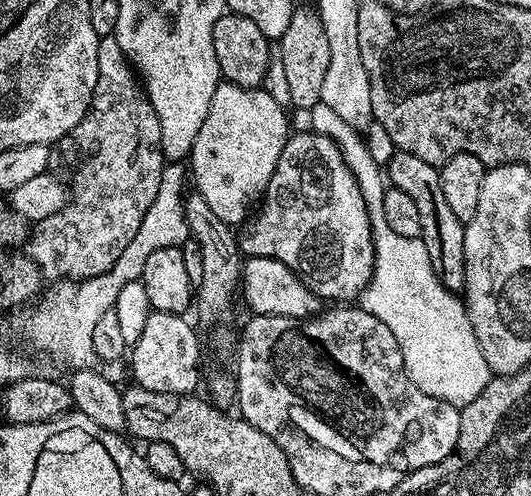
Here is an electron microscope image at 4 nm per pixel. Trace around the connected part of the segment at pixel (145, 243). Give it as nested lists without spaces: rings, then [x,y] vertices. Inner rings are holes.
[[[165,163],[162,182],[158,186],[158,198],[150,202],[150,210],[146,210],[146,218],[138,234],[134,234],[130,246],[122,250],[122,255],[118,262],[114,262],[110,271],[79,282],[64,278],[53,283],[56,285],[49,290],[48,296],[46,292],[43,297],[44,304],[37,303],[37,308],[24,320],[24,336],[34,351],[41,352],[44,356],[53,356],[58,363],[69,364],[69,369],[72,370],[93,367],[92,339],[94,326],[98,326],[98,318],[115,309],[118,293],[127,284],[140,278],[142,270],[146,270],[146,261],[150,259],[150,254],[154,254],[154,250],[178,248],[189,239],[184,213],[184,180],[186,184],[186,168],[183,163]]]

